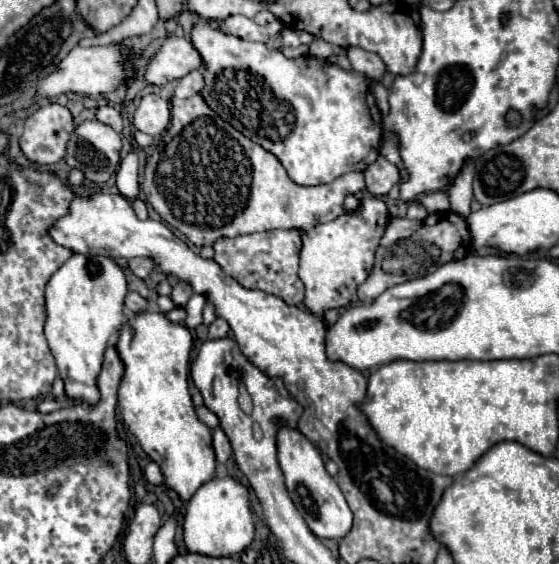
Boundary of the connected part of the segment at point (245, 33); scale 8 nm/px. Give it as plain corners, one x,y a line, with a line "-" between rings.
230,16
220,24
220,30
226,34
232,34
242,40
256,40
256,42
268,42
272,34
277,34
284,27
285,25
277,19
266,26
258,26
254,20
246,16

